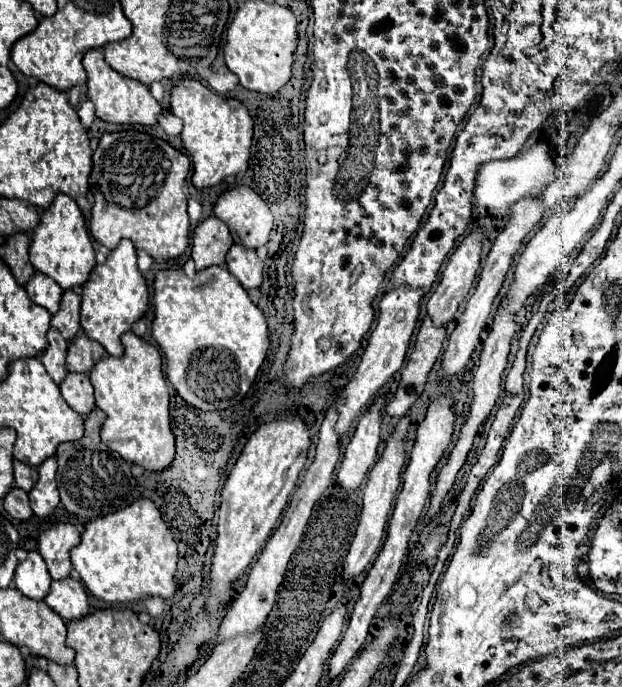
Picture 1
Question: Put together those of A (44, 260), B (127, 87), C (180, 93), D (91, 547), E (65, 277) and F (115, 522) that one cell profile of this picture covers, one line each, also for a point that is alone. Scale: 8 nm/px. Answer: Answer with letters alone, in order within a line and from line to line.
A E
B
C
D F

